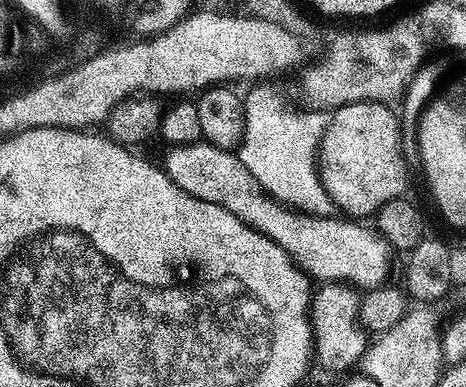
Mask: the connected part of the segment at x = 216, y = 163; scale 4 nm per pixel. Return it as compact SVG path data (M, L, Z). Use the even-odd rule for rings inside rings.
M197 142L181 144L169 152L172 153L168 156L166 171L181 190L199 200L222 206L248 227L272 240L307 277L320 280L318 282L345 284L364 292L379 288L387 281L390 249L383 237L371 227L368 229L360 225L363 223L348 218L303 213L281 204L265 192L256 178L242 165L235 151L216 148L207 142Z

